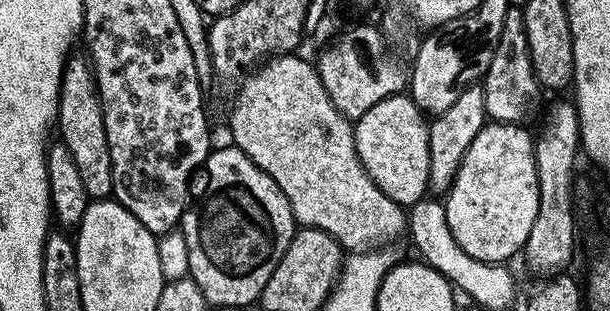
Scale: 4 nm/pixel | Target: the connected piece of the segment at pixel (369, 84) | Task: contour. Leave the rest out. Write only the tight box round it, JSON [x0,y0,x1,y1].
[320,28,406,121]

